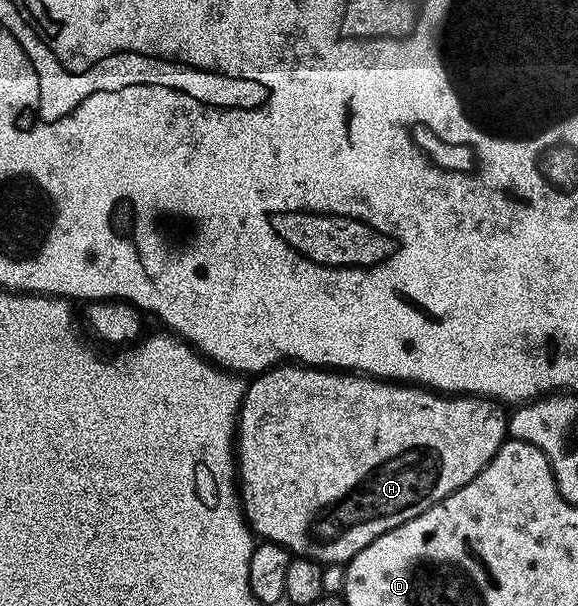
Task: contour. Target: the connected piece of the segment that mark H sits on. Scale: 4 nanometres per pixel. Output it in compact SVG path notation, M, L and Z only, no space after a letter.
M280 364L272 366L270 370L264 370L262 374L256 374L246 383L243 391L243 403L239 406L239 421L236 427L236 455L237 455L237 493L240 497L241 509L247 519L247 525L260 538L269 542L275 542L279 546L283 546L292 555L300 558L313 558L320 564L328 564L327 562L340 562L346 564L350 562L353 556L357 556L357 552L361 552L373 540L377 540L377 536L381 536L385 532L397 528L403 522L412 519L421 512L425 512L433 504L441 501L445 496L449 496L455 490L460 490L465 484L469 484L469 480L473 480L485 468L485 464L489 464L489 460L493 460L493 456L499 451L499 447L503 445L509 434L509 418L498 401L492 400L487 396L447 396L451 398L441 398L434 391L425 389L420 386L412 386L409 384L392 383L382 379L374 379L368 375L360 375L353 372L340 372L337 370L328 370L326 368L316 368L314 366L304 366L302 364Z

